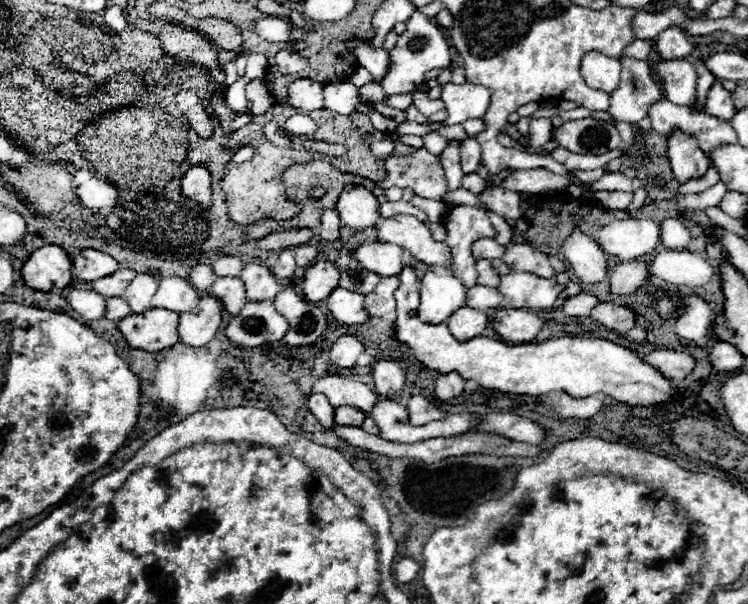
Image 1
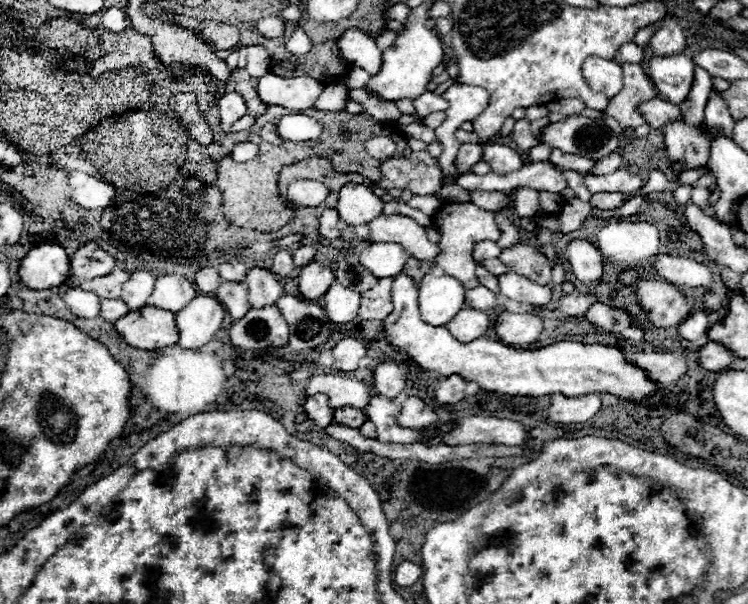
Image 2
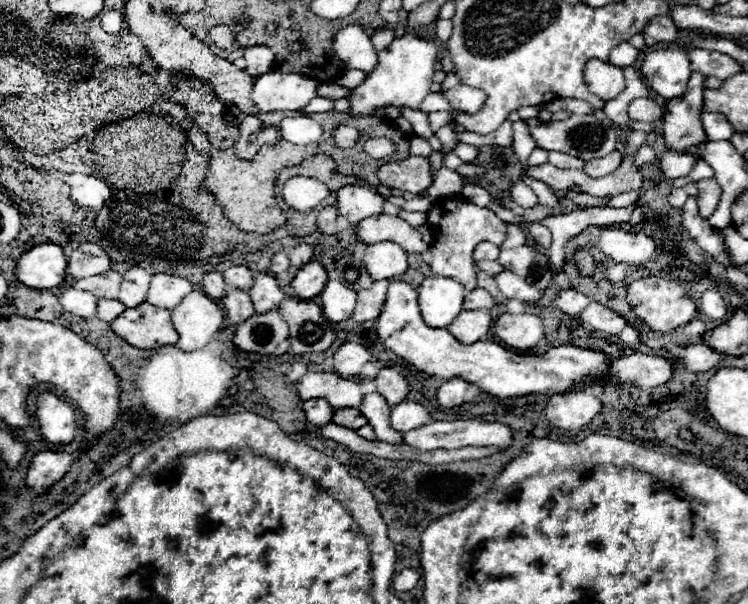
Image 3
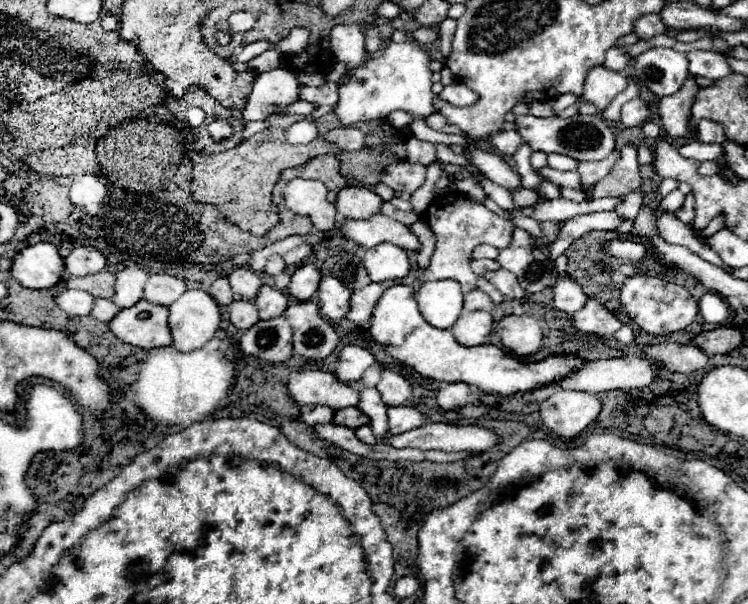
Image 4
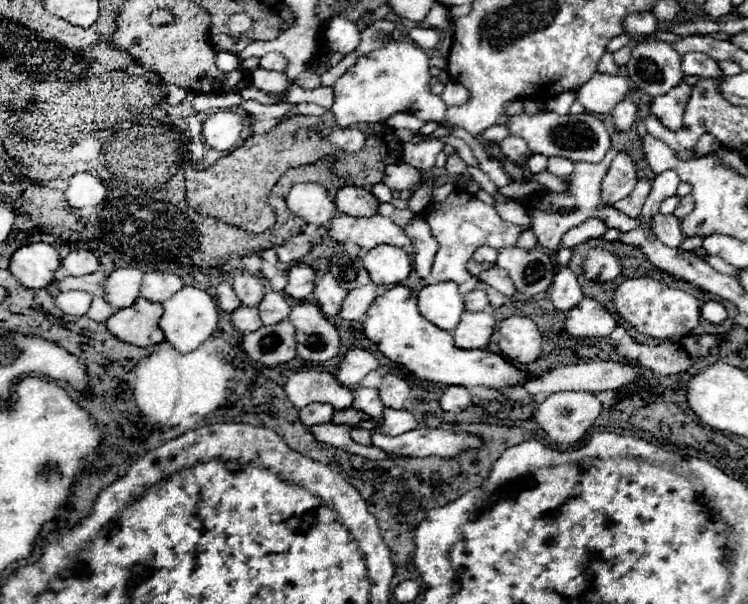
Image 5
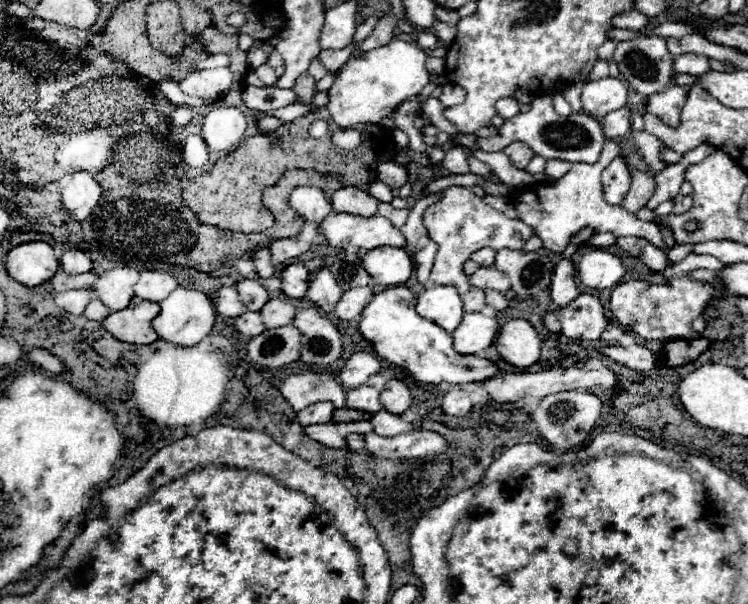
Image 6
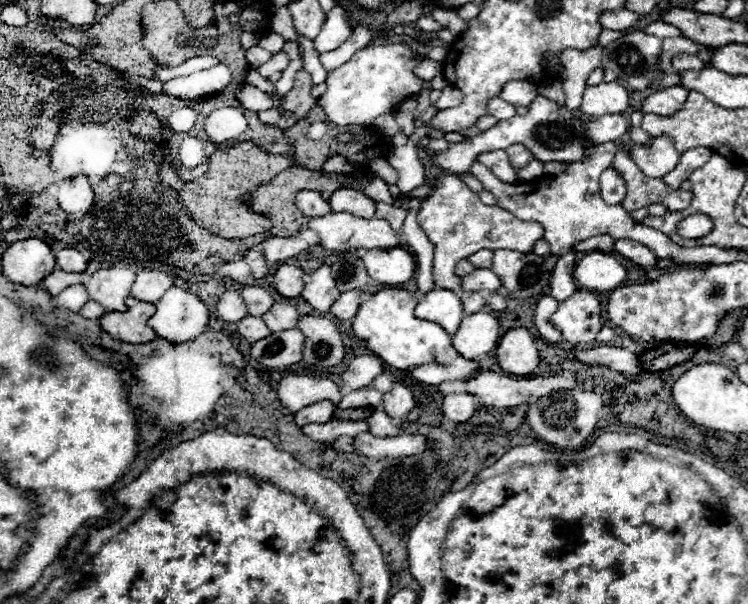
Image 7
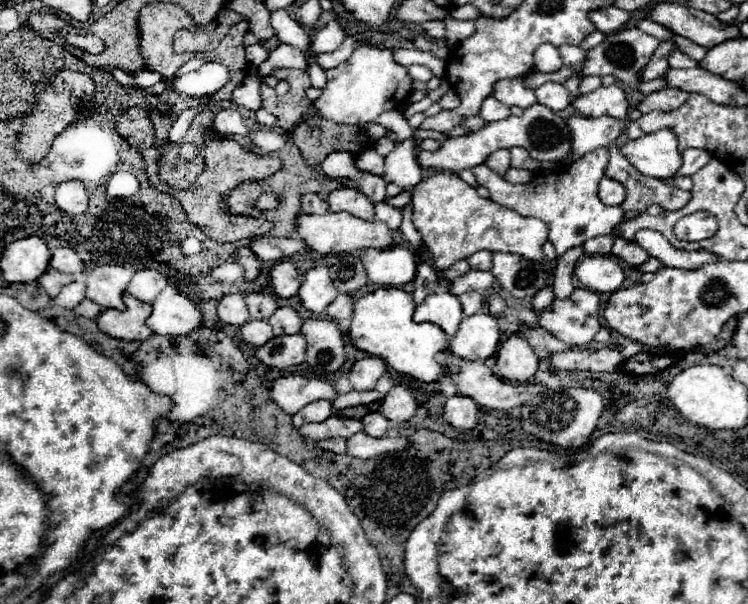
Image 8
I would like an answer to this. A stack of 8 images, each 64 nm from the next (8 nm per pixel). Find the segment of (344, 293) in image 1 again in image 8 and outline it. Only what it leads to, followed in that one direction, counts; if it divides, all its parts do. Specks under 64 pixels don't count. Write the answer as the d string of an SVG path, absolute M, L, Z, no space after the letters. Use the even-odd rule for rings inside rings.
M318 266L304 272L298 298L306 310L320 314L334 302L336 296L338 296L338 290L330 278L328 266Z

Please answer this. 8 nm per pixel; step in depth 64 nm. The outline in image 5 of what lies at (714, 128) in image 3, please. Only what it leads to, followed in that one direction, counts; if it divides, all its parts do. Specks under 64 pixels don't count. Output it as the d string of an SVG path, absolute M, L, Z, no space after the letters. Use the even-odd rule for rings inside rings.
M704 134L704 136L700 136L696 150L698 150L698 156L702 156L702 154L706 154L706 152L716 152L720 146L722 146L722 144L720 144L712 134Z

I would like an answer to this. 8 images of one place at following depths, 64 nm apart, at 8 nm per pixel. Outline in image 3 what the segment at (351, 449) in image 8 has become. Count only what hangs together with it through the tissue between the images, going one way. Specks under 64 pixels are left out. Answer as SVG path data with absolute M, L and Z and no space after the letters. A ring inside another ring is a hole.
M434 420L426 426L410 430L404 434L404 444L416 446L420 450L436 450L436 448L464 448L464 446L510 446L514 432L508 424L500 422L484 422L484 420Z

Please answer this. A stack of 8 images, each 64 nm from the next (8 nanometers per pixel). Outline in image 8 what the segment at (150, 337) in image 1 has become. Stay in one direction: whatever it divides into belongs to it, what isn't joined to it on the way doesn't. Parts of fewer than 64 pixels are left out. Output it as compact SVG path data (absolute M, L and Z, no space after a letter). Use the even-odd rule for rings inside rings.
M124 294L126 310L104 310L96 322L102 332L108 336L118 336L120 340L146 340L146 336L152 336L152 330L146 326L146 318L152 312L152 306L146 302L140 302L132 298L130 294Z

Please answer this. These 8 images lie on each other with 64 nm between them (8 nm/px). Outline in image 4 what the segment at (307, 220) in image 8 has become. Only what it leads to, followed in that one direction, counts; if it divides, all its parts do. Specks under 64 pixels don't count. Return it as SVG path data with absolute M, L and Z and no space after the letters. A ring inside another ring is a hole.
M376 214L368 220L346 220L342 232L354 244L362 244L364 248L372 248L382 242L398 244L406 252L418 252L418 238L410 232L408 226L396 222L390 216Z

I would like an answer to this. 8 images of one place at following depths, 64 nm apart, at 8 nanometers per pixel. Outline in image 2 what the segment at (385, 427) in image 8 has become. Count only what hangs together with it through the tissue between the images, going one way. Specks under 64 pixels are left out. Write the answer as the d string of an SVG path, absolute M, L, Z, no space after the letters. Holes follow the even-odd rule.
M410 396L402 404L402 412L398 416L398 424L404 428L424 428L438 420L440 420L438 414L434 410L430 410L418 396Z

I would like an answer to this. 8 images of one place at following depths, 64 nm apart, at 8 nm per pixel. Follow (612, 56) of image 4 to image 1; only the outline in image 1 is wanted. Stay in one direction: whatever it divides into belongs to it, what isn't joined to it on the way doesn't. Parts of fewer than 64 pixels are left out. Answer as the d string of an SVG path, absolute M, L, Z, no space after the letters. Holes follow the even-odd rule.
M634 40L634 42L624 50L622 56L630 56L630 58L644 60L644 58L648 58L648 54L652 52L652 48L654 48L652 40Z

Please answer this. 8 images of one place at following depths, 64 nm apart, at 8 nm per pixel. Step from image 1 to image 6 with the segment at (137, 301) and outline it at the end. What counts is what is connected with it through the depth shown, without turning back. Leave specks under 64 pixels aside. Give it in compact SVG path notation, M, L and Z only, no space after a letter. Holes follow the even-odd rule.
M114 268L102 272L94 284L94 296L100 298L112 312L126 308L134 298L134 284L138 282L138 270Z

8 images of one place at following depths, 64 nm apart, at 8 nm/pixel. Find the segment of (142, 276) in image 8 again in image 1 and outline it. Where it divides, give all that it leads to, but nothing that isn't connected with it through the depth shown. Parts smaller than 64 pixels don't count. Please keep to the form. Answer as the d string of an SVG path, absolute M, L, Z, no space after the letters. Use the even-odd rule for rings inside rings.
M162 278L152 298L154 308L174 308L174 312L198 312L198 290L184 278Z

